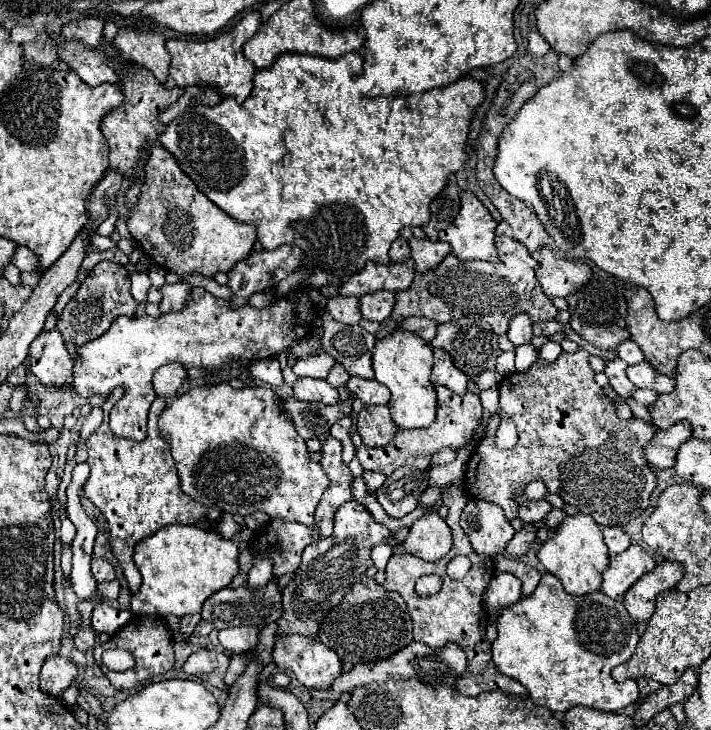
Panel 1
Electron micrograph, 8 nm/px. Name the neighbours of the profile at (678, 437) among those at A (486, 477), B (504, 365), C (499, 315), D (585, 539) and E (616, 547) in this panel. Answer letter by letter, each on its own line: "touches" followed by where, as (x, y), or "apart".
A: touches (644, 449)
B: apart
C: apart
D: apart
E: apart

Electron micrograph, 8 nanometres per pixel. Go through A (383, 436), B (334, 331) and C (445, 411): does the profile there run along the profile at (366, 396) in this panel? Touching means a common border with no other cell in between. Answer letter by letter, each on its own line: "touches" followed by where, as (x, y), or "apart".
A: touches (374, 404)
B: touches (362, 377)
C: apart

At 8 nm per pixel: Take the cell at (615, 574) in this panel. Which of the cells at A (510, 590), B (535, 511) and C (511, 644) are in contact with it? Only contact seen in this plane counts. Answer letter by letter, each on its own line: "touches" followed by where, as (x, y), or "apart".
A: apart
B: apart
C: touches (609, 596)

